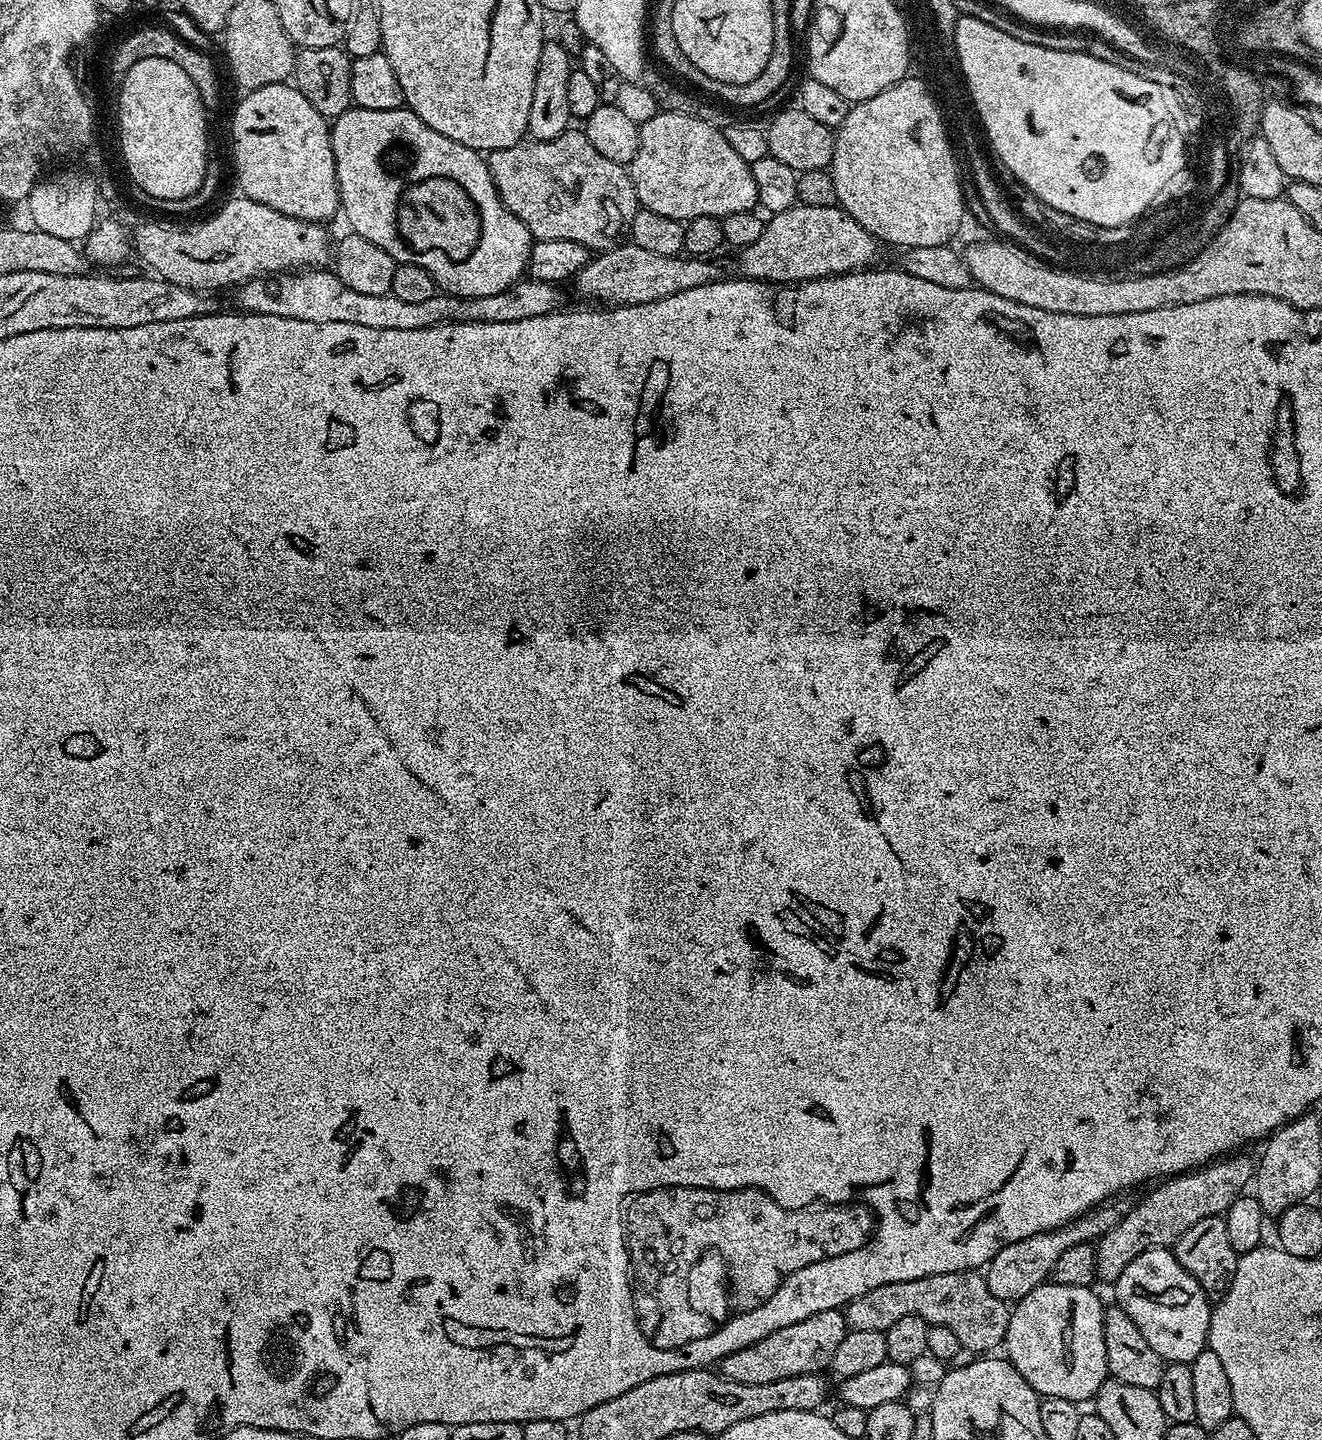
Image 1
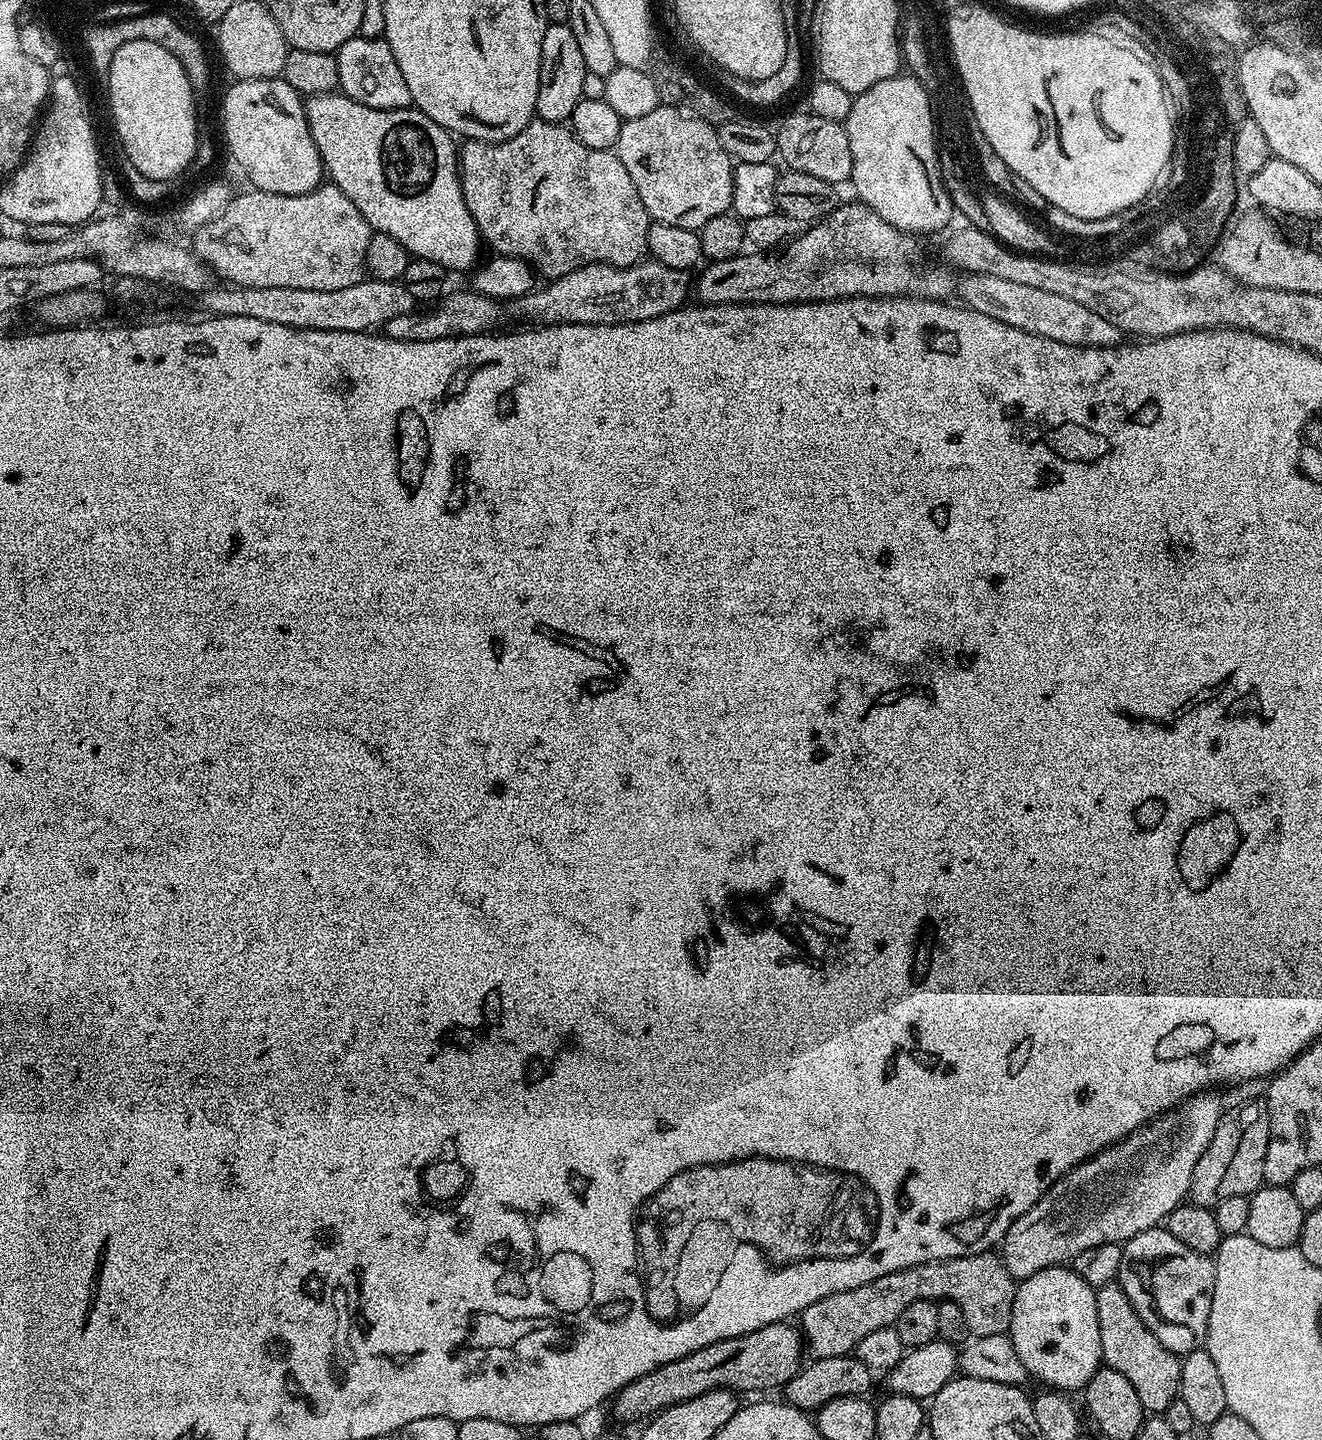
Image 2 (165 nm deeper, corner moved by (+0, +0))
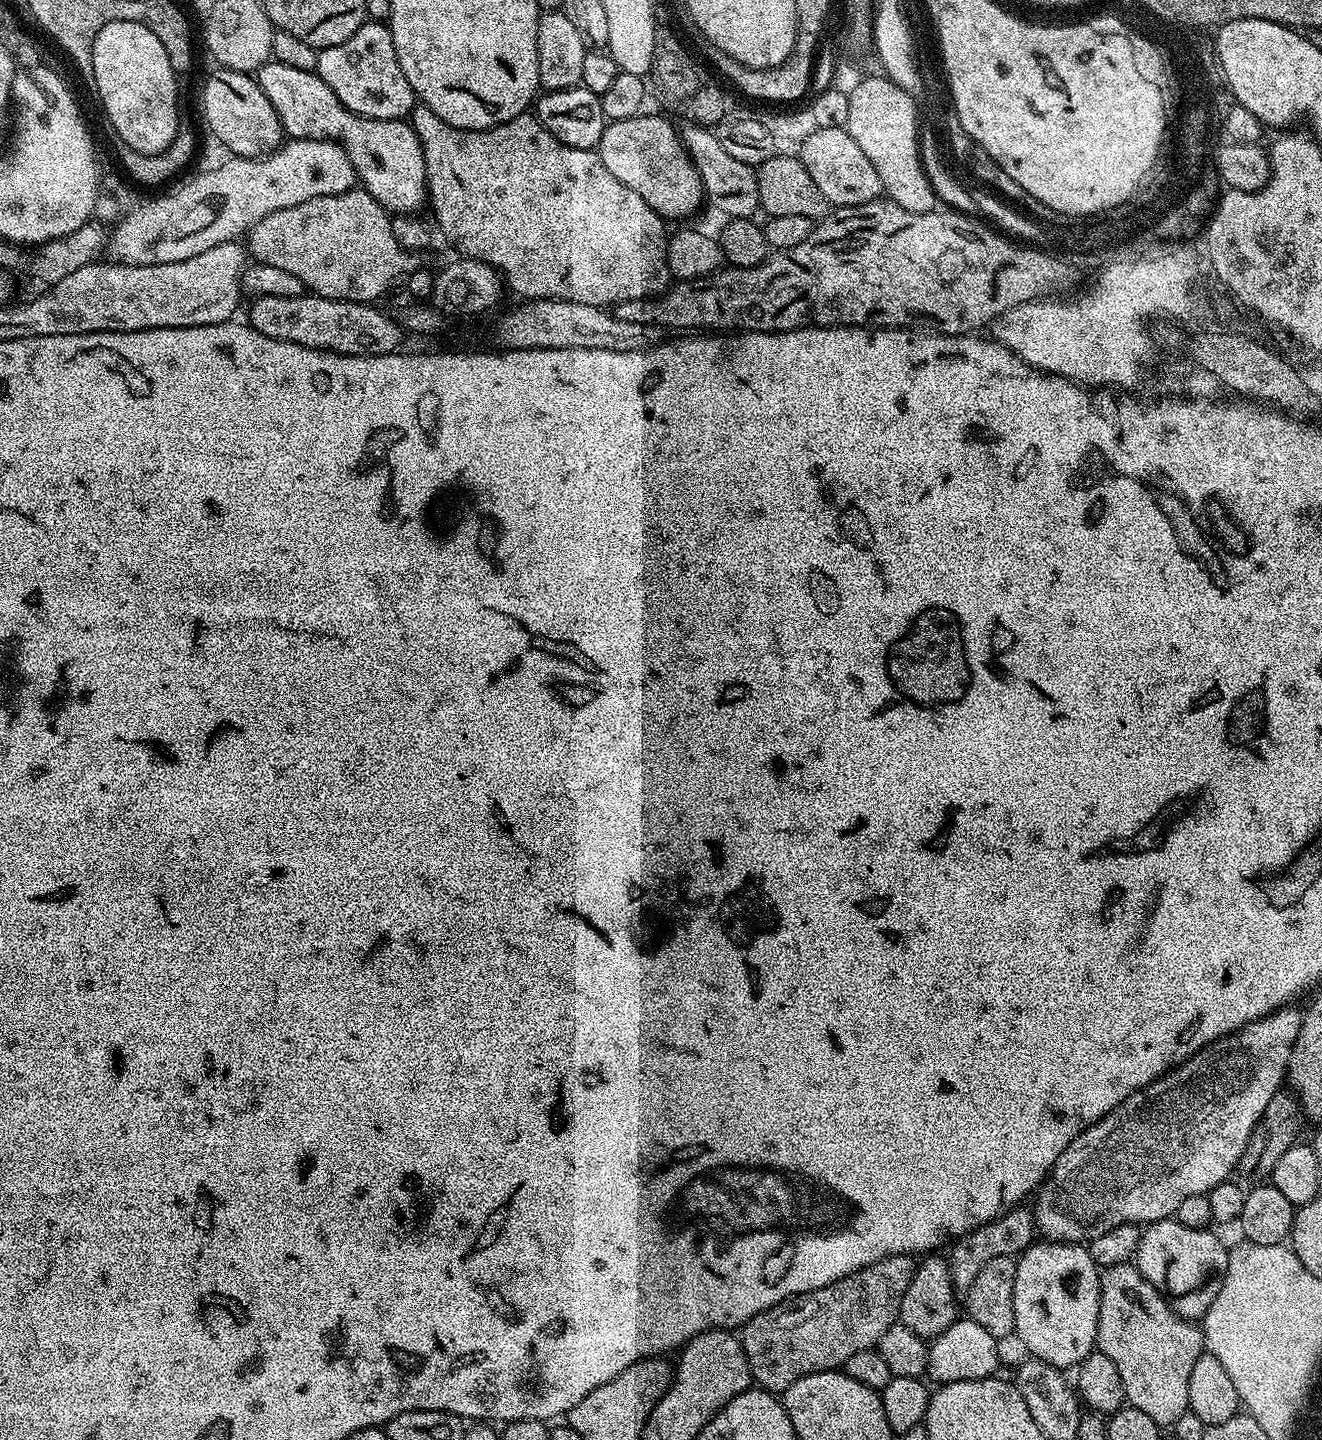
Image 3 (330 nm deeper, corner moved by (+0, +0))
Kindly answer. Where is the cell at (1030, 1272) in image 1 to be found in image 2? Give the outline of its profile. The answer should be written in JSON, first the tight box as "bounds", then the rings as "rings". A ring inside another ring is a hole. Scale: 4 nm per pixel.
{"bounds":[1002,1090,1226,1282],"rings":[[[1205,1090],[1189,1096],[1172,1111],[1149,1120],[1136,1132],[1102,1149],[1097,1156],[1083,1160],[1060,1179],[1053,1180],[1043,1198],[1026,1210],[1026,1214],[1019,1216],[1003,1238],[1002,1259],[1012,1279],[1019,1282],[1030,1274],[1038,1274],[1038,1270],[1067,1265],[1075,1261],[1078,1254],[1091,1248],[1103,1244],[1123,1245],[1124,1241],[1134,1238],[1134,1234],[1161,1227],[1169,1214],[1179,1204],[1185,1203],[1194,1178],[1194,1166],[1198,1166],[1198,1158],[1206,1154],[1206,1146],[1210,1146],[1220,1116],[1226,1111],[1216,1094],[1215,1091]]]}

